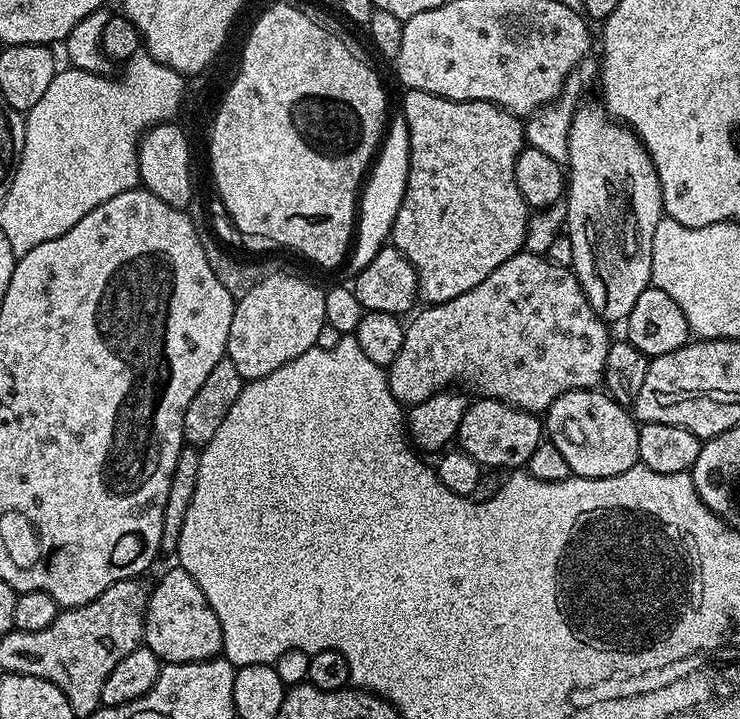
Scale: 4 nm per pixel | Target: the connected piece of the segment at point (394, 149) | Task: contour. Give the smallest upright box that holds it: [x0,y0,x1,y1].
[342,112,410,280]

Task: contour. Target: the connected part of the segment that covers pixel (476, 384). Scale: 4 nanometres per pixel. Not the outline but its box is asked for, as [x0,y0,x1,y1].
[386,250,609,414]

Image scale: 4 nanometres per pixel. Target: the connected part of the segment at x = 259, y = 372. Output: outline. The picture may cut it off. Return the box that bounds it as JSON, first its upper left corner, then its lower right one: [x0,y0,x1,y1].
[226,274,326,382]

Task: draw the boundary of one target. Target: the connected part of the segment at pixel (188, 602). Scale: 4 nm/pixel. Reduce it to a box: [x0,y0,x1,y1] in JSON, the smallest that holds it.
[144,566,224,664]

